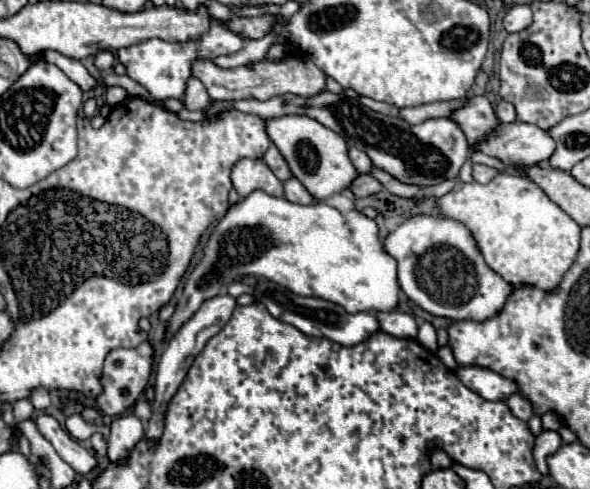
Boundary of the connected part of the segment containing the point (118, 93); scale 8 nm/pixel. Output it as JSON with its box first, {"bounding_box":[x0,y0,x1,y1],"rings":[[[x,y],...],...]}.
{"bounding_box":[106,87,128,105],"rings":[[[108,87],[106,89],[106,103],[108,105],[118,105],[128,97],[128,93],[122,87]]]}

